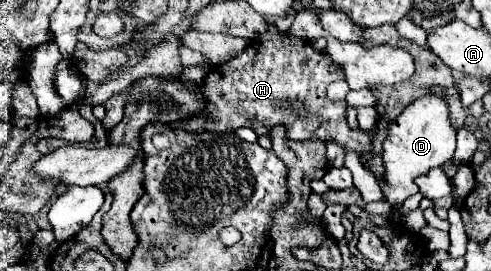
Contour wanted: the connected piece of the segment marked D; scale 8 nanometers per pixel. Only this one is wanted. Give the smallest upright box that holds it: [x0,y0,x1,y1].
[380,96,456,224]

